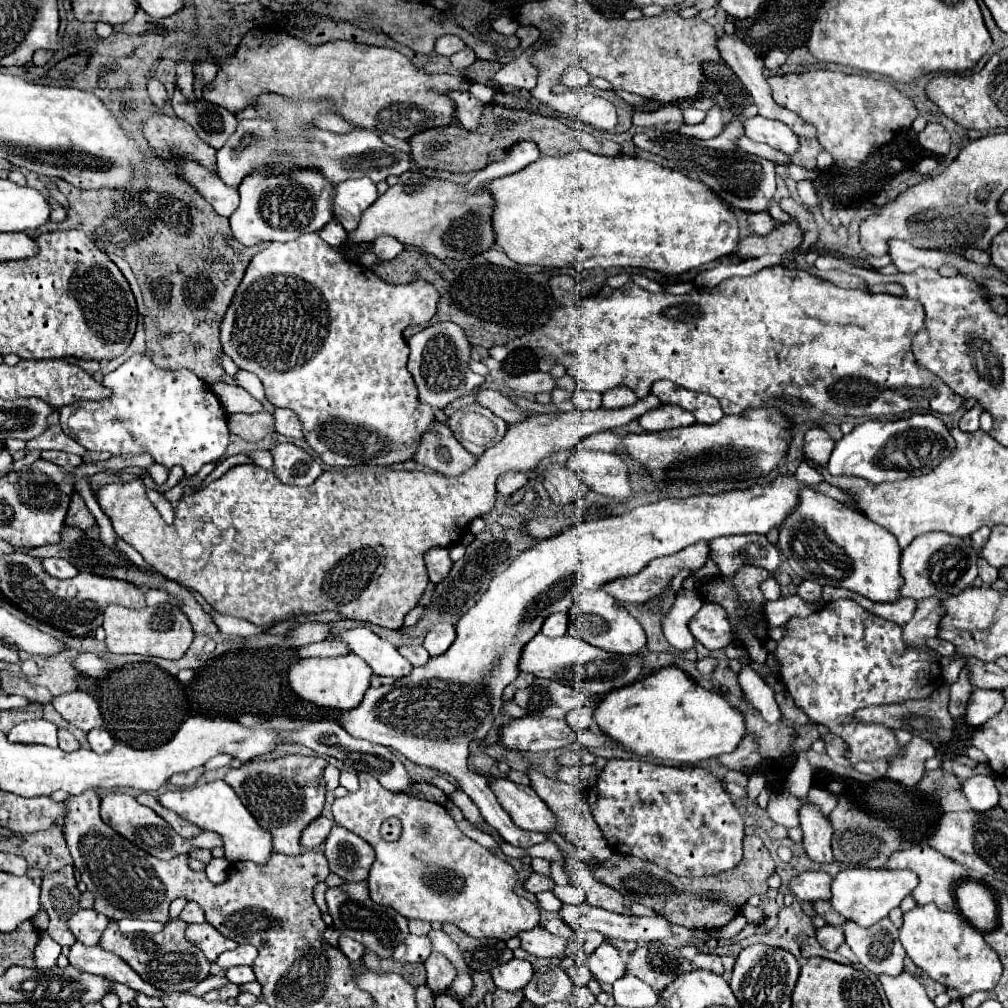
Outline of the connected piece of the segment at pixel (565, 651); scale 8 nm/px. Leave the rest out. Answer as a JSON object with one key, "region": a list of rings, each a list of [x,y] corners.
{"region":[[[537,633],[531,641],[527,641],[527,645],[521,651],[519,671],[533,673],[535,677],[545,677],[545,679],[555,679],[559,683],[567,683],[575,689],[587,691],[589,695],[605,695],[607,691],[633,683],[641,675],[641,669],[643,669],[641,663],[643,659],[639,655],[615,655],[609,651],[601,651],[571,635],[551,639],[551,637]]]}

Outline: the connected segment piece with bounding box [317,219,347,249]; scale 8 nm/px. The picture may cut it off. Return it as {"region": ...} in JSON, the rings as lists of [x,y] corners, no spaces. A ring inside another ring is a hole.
{"region":[[[331,219],[323,229],[319,229],[317,231],[327,243],[331,243],[335,249],[339,247],[339,245],[343,245],[343,241],[345,241],[345,237],[347,237],[347,231],[341,227],[341,223],[337,223],[335,219]]]}

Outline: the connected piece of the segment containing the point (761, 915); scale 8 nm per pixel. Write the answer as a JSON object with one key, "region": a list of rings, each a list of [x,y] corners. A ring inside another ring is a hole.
{"region":[[[749,901],[745,903],[745,907],[741,907],[739,915],[743,915],[743,917],[747,919],[747,923],[753,923],[753,925],[757,925],[757,927],[765,925],[765,921],[767,921],[767,913],[765,913],[761,907],[751,905]]]}

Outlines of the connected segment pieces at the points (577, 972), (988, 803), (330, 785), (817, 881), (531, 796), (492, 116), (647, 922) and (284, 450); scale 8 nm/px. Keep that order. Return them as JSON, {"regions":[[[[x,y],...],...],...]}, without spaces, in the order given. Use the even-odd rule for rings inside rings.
{"regions":[[[[573,965],[573,967],[565,969],[565,973],[571,977],[571,981],[575,985],[587,985],[593,979],[593,975],[591,975],[591,971],[589,971],[587,965]]],[[[973,775],[961,783],[961,791],[965,793],[969,807],[973,811],[985,813],[999,803],[999,791],[993,783],[993,777],[987,775]]],[[[331,765],[325,767],[325,785],[327,785],[327,791],[333,791],[339,785],[339,769],[337,767],[331,767]]],[[[823,871],[799,873],[789,881],[789,889],[799,903],[817,901],[817,899],[827,901],[831,899],[831,877]]],[[[489,775],[489,779],[491,779],[491,791],[495,793],[499,805],[511,815],[511,819],[521,829],[539,831],[545,835],[557,831],[557,819],[531,787],[517,785],[505,777]]],[[[493,103],[485,105],[481,122],[483,123],[479,125],[479,131],[463,131],[463,127],[459,127],[459,121],[453,121],[447,127],[435,127],[435,129],[427,129],[423,133],[417,133],[409,139],[411,149],[413,149],[411,157],[421,167],[445,169],[451,173],[469,173],[469,171],[483,169],[487,165],[487,155],[491,151],[509,149],[517,141],[523,141],[523,139],[535,141],[543,155],[553,155],[553,157],[569,155],[569,153],[579,151],[579,149],[587,149],[587,151],[599,153],[599,155],[621,155],[621,145],[615,141],[609,141],[605,137],[585,133],[585,131],[573,131],[557,119],[531,115],[531,113],[519,111],[519,109],[497,107]]],[[[589,903],[581,905],[563,905],[559,911],[559,917],[573,929],[573,931],[599,931],[605,939],[619,939],[619,941],[635,941],[635,943],[649,943],[657,939],[671,937],[669,923],[665,917],[653,915],[653,917],[633,917],[633,915],[619,915],[611,911],[603,911],[599,907],[591,907]]],[[[293,443],[275,445],[271,449],[271,455],[273,455],[275,477],[285,485],[307,487],[323,473],[319,461],[311,457],[307,451],[295,447]]]]}

